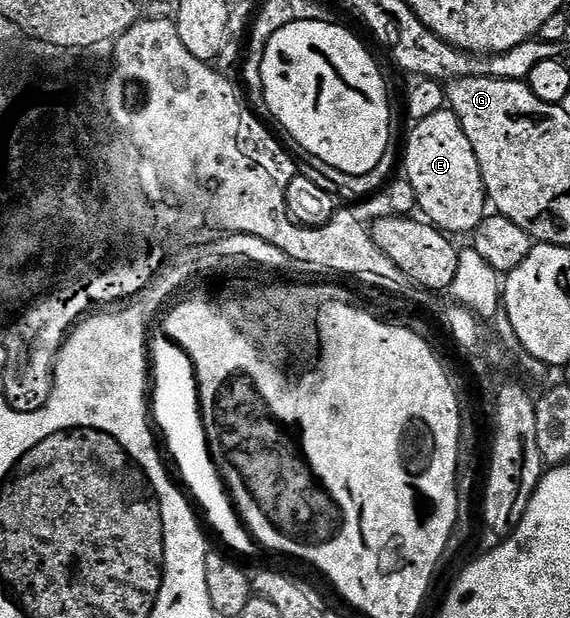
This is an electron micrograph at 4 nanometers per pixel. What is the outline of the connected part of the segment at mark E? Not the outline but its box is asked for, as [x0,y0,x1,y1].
[403,110,489,234]

